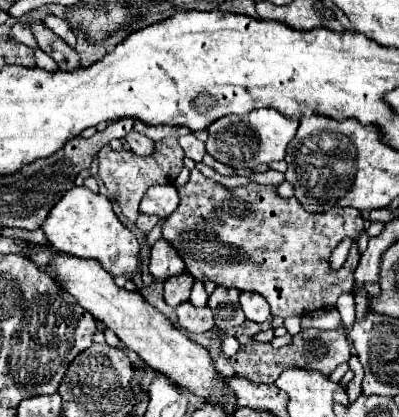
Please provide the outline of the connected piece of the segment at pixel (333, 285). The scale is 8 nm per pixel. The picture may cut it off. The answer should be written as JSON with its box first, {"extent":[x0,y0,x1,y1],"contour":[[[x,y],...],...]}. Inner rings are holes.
{"extent":[162,169,362,317],"contour":[[[198,169],[190,171],[190,179],[184,187],[178,187],[180,205],[166,219],[162,237],[166,237],[180,253],[186,269],[200,281],[212,281],[218,287],[234,287],[238,291],[254,291],[262,295],[270,305],[272,317],[290,317],[304,315],[310,311],[334,307],[336,299],[342,293],[352,291],[352,275],[358,261],[358,235],[362,233],[362,215],[352,207],[332,207],[328,213],[310,215],[302,211],[302,205],[290,197],[282,199],[276,193],[274,185],[258,185],[250,183],[244,187],[224,187],[208,177],[204,177]],[[350,237],[354,243],[350,247],[350,255],[340,271],[332,271],[328,265],[328,257],[332,249],[344,239]]]}

